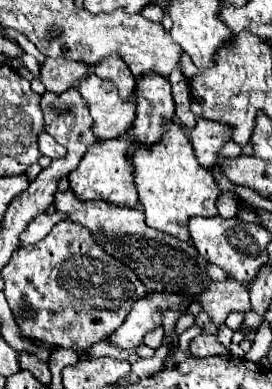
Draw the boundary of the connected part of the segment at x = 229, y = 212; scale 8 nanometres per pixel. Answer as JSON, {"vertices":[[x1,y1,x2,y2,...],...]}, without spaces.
{"vertices":[[225,192,217,200,217,210,223,218,235,218,237,216,237,196,235,192]]}

